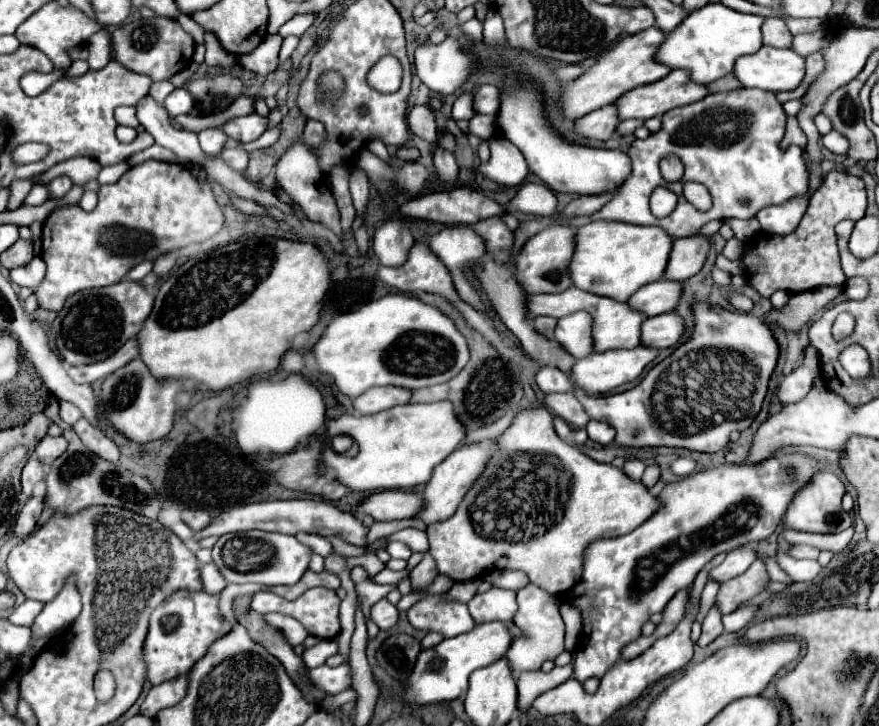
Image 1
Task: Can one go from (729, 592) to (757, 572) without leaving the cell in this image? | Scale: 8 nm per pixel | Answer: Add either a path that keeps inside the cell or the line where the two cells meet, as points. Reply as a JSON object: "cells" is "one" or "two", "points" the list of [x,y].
{"cells":"one","points":[[744,587]]}

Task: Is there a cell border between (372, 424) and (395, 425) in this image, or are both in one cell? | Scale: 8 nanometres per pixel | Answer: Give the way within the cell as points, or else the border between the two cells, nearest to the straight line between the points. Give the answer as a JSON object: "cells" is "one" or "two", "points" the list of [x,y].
{"cells":"one","points":[[390,434]]}

